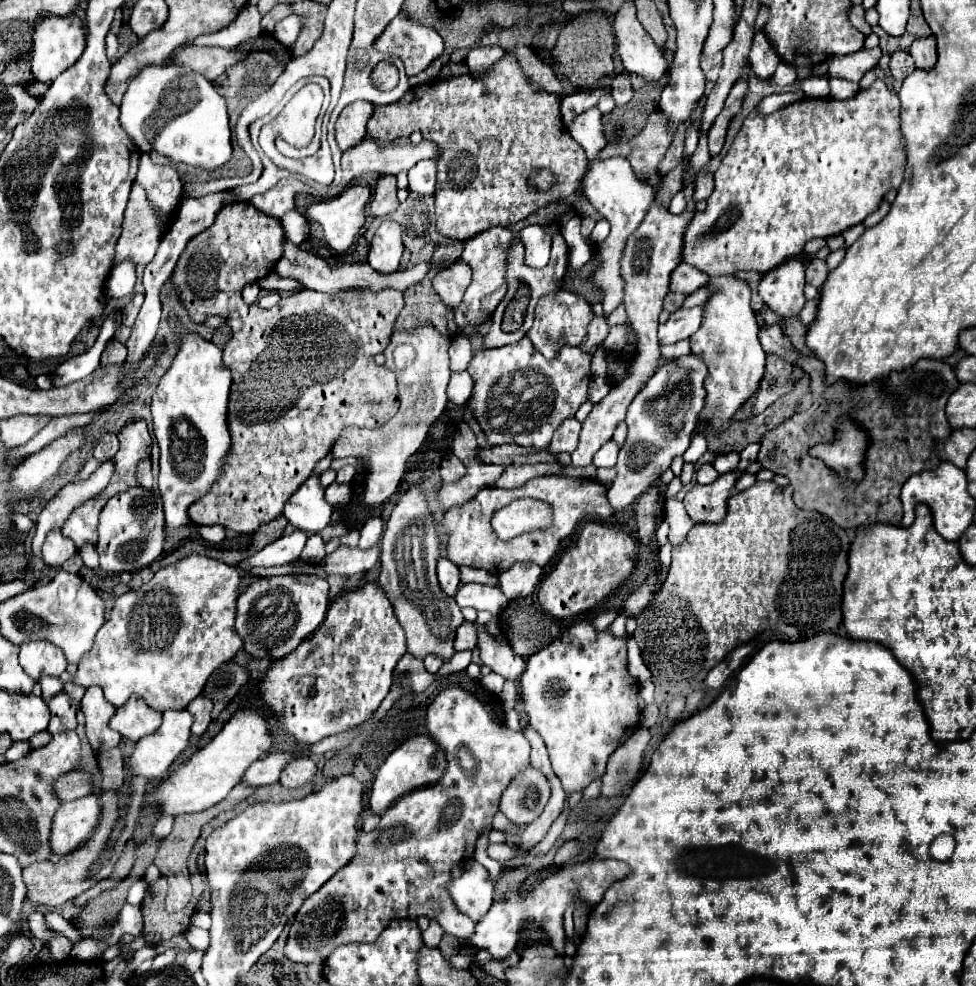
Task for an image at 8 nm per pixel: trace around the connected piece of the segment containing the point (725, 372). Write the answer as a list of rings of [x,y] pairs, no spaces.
[[[736,275],[710,277],[704,285],[710,295],[702,303],[702,327],[690,337],[690,349],[704,355],[708,377],[706,377],[706,407],[700,417],[708,419],[716,429],[726,429],[740,405],[754,393],[764,373],[764,351],[758,341],[758,323],[750,307],[750,287]]]

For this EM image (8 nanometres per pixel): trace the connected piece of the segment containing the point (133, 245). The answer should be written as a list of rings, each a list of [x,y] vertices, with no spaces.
[[[134,183],[124,213],[122,235],[116,243],[112,267],[120,265],[122,261],[132,261],[134,265],[148,265],[168,225],[170,221],[166,225],[160,225],[154,211],[150,211],[150,203],[146,203],[144,189]]]

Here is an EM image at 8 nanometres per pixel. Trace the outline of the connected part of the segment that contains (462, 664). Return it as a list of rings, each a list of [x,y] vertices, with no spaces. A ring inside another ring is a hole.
[[[456,651],[454,657],[440,667],[438,675],[450,675],[450,673],[456,673],[456,671],[466,671],[466,667],[470,663],[470,657],[472,657],[470,651]]]

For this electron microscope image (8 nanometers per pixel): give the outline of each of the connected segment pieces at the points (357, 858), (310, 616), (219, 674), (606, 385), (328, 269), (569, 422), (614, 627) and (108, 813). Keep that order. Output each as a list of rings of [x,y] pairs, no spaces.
[[[448,687],[434,697],[426,709],[426,731],[446,753],[448,767],[442,775],[442,781],[400,797],[398,803],[390,805],[388,811],[380,815],[380,825],[374,831],[358,831],[354,859],[332,879],[328,879],[314,895],[310,895],[310,899],[306,899],[306,903],[296,913],[296,921],[290,927],[284,947],[284,957],[292,963],[324,963],[326,955],[330,955],[330,951],[338,945],[360,941],[370,943],[378,939],[386,923],[396,917],[416,919],[418,915],[426,915],[436,919],[446,933],[458,939],[468,941],[474,935],[476,923],[468,919],[468,915],[462,915],[454,903],[450,903],[444,887],[450,881],[450,869],[474,855],[476,839],[484,827],[490,827],[492,815],[498,811],[500,795],[510,779],[528,767],[530,743],[522,731],[512,731],[506,725],[498,725],[488,715],[484,705],[460,687]]]
[[[318,575],[260,577],[240,593],[236,607],[236,631],[252,657],[280,659],[312,635],[328,611],[328,581]]]
[[[234,661],[224,663],[218,671],[214,671],[214,675],[210,675],[210,679],[208,679],[202,695],[208,697],[208,699],[212,699],[212,703],[214,703],[212,719],[216,719],[226,709],[226,705],[232,701],[232,697],[240,691],[240,687],[246,681],[248,681],[246,669],[240,667]]]
[[[592,377],[590,381],[590,389],[588,389],[588,399],[592,403],[598,403],[600,399],[604,399],[610,391],[610,381],[602,379],[602,377]]]
[[[284,241],[284,255],[276,265],[276,273],[282,275],[282,277],[296,279],[304,289],[334,293],[334,291],[344,291],[344,289],[350,289],[350,287],[362,287],[362,289],[372,289],[372,291],[380,291],[380,289],[388,289],[388,287],[404,289],[404,287],[410,287],[410,285],[422,281],[424,275],[428,275],[428,271],[432,267],[436,267],[436,263],[428,261],[428,263],[418,263],[414,267],[408,267],[404,271],[394,271],[390,275],[374,271],[368,263],[350,263],[350,265],[342,265],[342,267],[332,267],[322,257],[316,257],[314,253],[304,251],[290,241]]]
[[[576,417],[566,419],[552,437],[552,443],[550,443],[552,455],[556,455],[560,451],[574,453],[574,449],[578,445],[578,435],[580,435],[580,421]]]
[[[621,612],[618,617],[613,621],[613,623],[609,626],[610,631],[616,637],[624,637],[626,633],[626,621],[628,616]]]
[[[104,791],[100,795],[100,805],[102,805],[102,815],[100,815],[98,827],[94,829],[94,835],[82,847],[78,847],[74,853],[68,853],[60,859],[36,861],[36,863],[32,863],[24,869],[24,883],[26,883],[26,889],[28,889],[28,899],[32,903],[48,905],[48,907],[60,907],[60,905],[64,905],[64,903],[68,903],[68,901],[72,901],[74,897],[80,895],[80,885],[84,881],[94,881],[94,877],[88,875],[88,869],[98,859],[98,855],[102,853],[118,817],[120,817],[118,795],[114,791]]]

